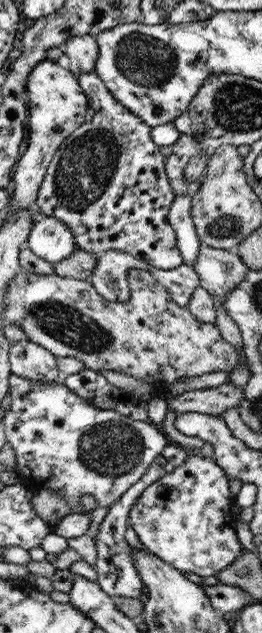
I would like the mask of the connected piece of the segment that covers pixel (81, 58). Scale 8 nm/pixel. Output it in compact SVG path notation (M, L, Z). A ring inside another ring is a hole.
M88 34L74 36L64 44L63 50L70 58L69 70L75 75L95 69L99 54L99 45L95 36Z

